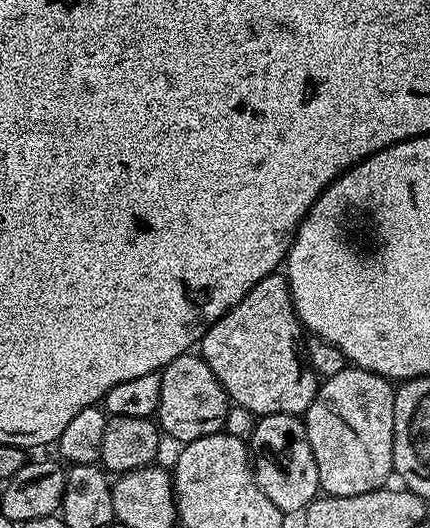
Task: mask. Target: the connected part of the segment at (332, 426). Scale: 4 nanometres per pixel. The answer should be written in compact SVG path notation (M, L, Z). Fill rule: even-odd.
M348 367L340 375L325 378L319 384L318 394L306 408L304 420L308 443L316 459L318 487L331 497L364 495L373 489L383 488L394 473L394 390L387 378L372 371Z

